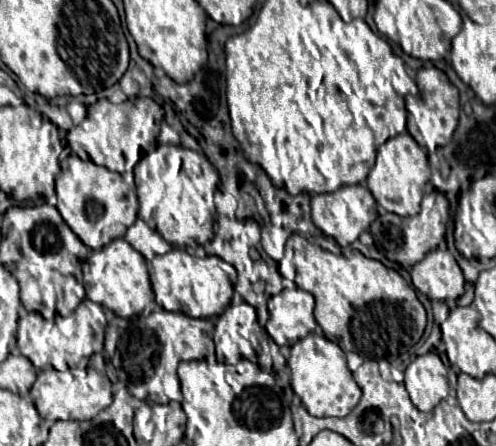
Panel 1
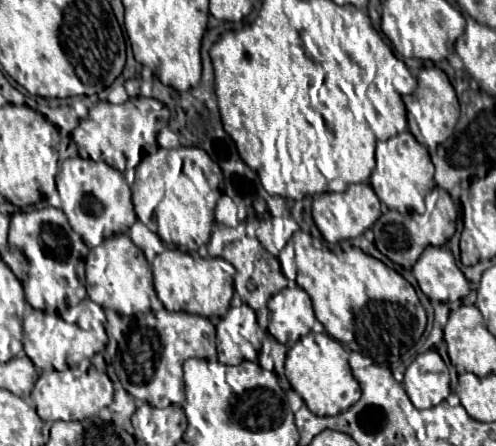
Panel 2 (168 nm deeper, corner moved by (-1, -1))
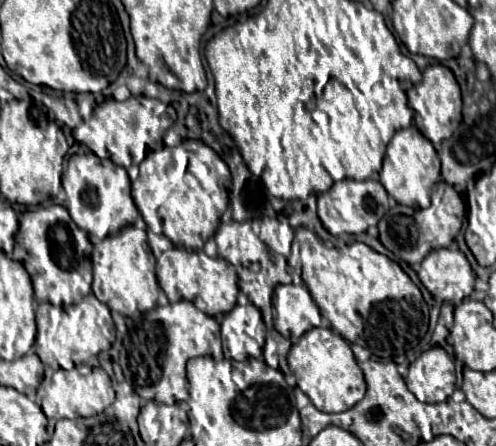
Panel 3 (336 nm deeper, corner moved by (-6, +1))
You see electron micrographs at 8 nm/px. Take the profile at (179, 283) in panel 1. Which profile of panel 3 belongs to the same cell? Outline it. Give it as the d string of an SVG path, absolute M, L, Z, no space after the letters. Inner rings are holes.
M173 247L157 259L157 281L171 303L191 301L203 313L215 317L231 311L237 301L237 273L229 261L223 257L207 257L201 250L193 251L182 247Z

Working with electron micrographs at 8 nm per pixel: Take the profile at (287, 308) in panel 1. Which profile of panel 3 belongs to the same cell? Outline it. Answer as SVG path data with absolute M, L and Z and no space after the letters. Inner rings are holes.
M277 285L273 293L273 308L274 308L274 327L287 339L291 339L293 343L297 343L297 339L307 333L313 327L329 327L321 323L327 321L315 305L311 293L307 291L305 285Z

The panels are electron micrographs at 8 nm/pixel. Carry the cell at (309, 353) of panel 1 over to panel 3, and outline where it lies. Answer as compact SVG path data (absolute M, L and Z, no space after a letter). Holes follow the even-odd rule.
M315 327L307 331L287 355L289 367L297 377L297 387L323 413L341 413L351 409L365 395L365 379L349 343L333 329Z

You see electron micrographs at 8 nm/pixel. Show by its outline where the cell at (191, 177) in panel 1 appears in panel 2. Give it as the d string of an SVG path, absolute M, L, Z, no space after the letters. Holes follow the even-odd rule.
M178 147L178 149L158 149L156 153L144 155L136 167L136 181L132 185L132 203L136 217L168 245L182 245L188 251L198 251L200 245L210 240L214 227L214 209L222 194L223 173L204 149L198 147Z

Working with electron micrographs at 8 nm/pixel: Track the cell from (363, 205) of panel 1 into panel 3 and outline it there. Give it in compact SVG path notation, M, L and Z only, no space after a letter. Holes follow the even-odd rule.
M343 179L337 181L331 191L317 195L317 213L323 223L323 227L331 235L341 235L341 233L363 233L367 227L377 225L377 221L387 213L389 201L387 201L387 191L377 179L365 179L365 181L355 181L355 179Z

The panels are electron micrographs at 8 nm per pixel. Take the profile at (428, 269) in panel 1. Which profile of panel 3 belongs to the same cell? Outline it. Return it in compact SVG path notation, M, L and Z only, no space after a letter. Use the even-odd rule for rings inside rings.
M435 249L419 269L419 279L439 303L459 303L473 293L475 273L461 251Z

